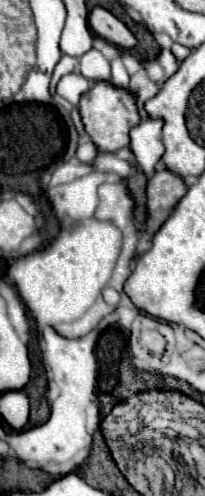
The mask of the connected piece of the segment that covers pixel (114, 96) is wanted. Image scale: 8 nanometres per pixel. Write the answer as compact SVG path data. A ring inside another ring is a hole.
M97 80L93 88L81 96L79 112L87 134L101 152L115 152L129 146L129 130L141 120L137 112L137 96L129 88L119 88L105 80Z

